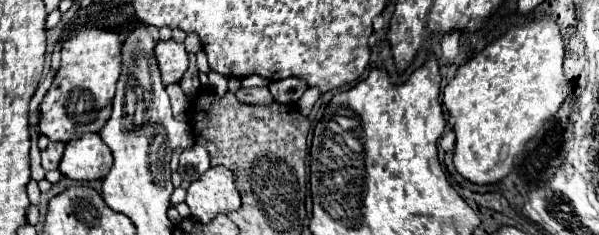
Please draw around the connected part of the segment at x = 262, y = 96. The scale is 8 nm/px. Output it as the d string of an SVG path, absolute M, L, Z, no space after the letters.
M250 87L250 89L238 89L236 97L240 97L242 103L254 103L254 105L270 105L274 97L266 87Z

